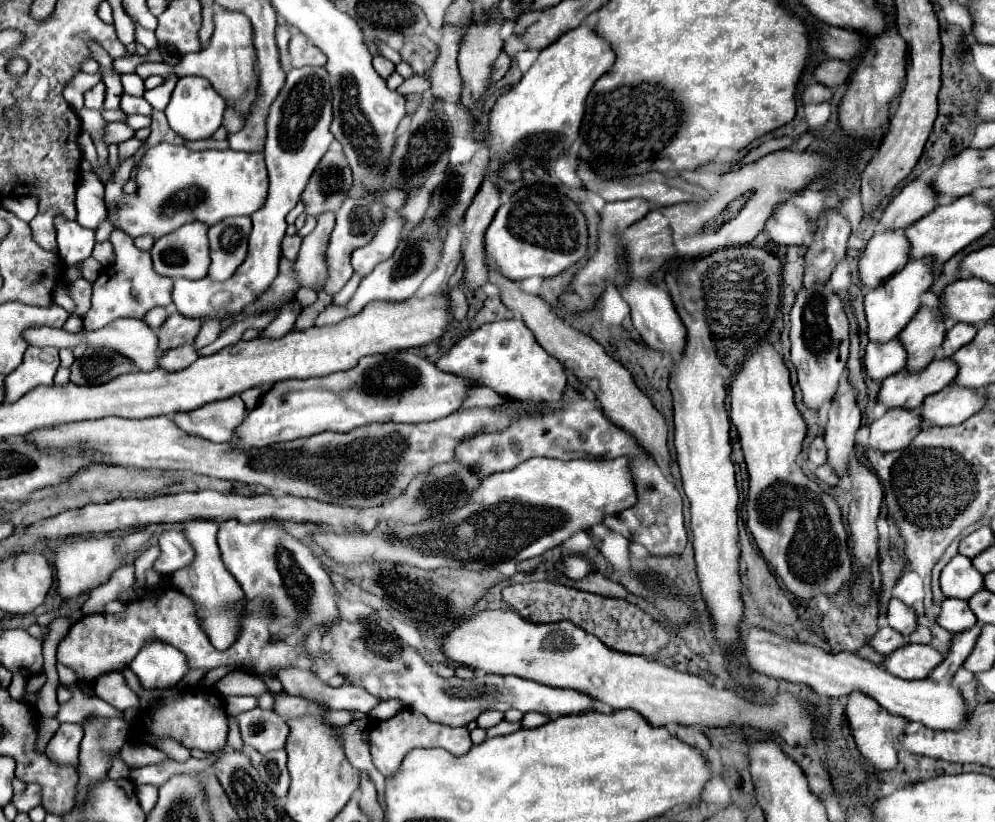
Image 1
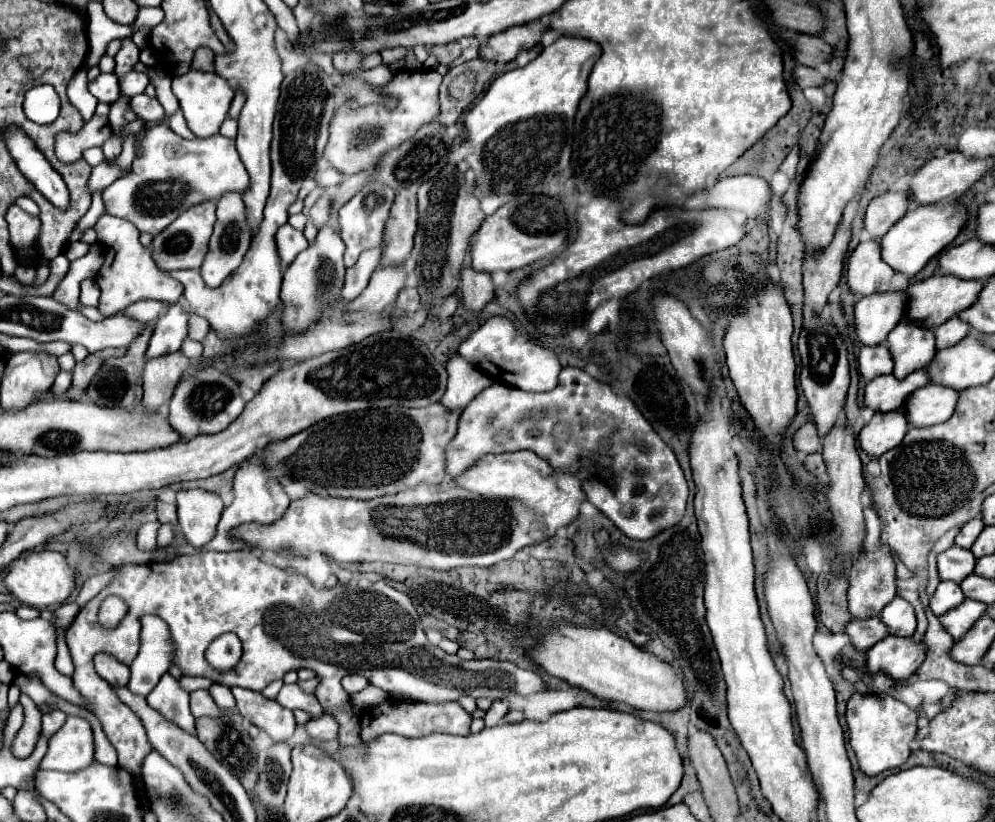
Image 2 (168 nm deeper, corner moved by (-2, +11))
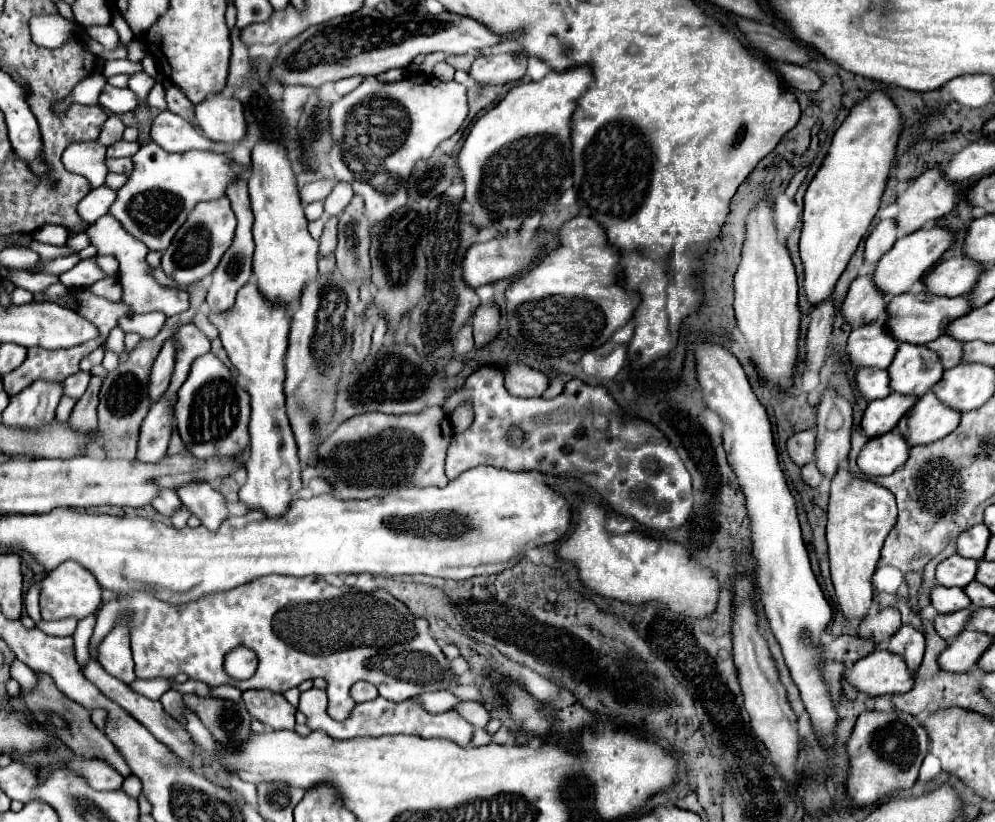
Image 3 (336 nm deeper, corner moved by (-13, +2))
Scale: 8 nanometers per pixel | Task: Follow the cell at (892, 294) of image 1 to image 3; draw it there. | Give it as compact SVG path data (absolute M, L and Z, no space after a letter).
M881 322L869 326L857 326L847 340L847 358L855 368L879 368L885 370L897 352L897 342L881 330Z

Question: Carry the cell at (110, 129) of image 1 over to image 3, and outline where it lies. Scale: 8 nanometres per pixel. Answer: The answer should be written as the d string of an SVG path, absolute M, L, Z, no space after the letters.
M75 142L63 154L63 164L69 172L85 176L91 188L99 188L105 182L105 146L99 142Z

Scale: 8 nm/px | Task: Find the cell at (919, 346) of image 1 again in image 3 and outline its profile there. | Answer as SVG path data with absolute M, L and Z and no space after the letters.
M901 344L893 366L889 366L889 388L903 396L921 398L943 376L943 366L925 346Z

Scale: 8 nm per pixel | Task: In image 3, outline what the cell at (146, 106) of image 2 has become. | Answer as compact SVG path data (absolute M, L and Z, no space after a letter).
M159 112L151 124L151 138L169 152L211 150L217 154L231 152L231 144L215 144L207 140L197 126L173 112Z

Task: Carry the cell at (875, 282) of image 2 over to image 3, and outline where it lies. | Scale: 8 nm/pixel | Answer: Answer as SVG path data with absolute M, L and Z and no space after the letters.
M871 274L853 280L843 304L841 304L841 316L849 326L861 326L869 324L873 320L879 320L885 312L889 298L885 298L877 286L871 280Z

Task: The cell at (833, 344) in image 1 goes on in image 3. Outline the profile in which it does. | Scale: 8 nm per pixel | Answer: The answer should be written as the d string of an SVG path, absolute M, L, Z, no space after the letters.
M829 388L823 394L821 406L817 408L817 450L815 450L815 466L825 478L833 478L841 462L849 454L849 438L851 438L851 428L853 428L853 410L851 404L839 396L833 388Z

